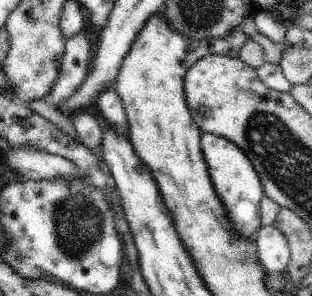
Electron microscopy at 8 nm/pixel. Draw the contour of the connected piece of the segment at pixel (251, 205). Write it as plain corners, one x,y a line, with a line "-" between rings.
202,132
200,146
208,165
213,187
218,198
221,198
222,204
227,208
228,216
235,225
235,232
238,236
255,238
256,231
261,227
258,205
264,196
264,191
259,174
255,171
251,160
238,145
217,134

